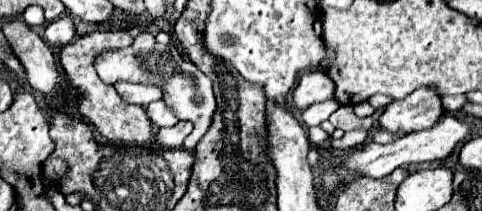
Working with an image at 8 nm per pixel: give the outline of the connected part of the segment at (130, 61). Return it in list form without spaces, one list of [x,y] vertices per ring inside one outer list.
[[[143,30],[129,48],[117,50],[117,52],[103,52],[95,62],[97,74],[103,82],[115,84],[117,80],[127,80],[135,84],[153,84],[163,90],[163,102],[171,106],[173,114],[179,120],[193,122],[193,132],[185,138],[183,148],[193,152],[199,140],[207,134],[211,126],[211,118],[215,114],[215,94],[213,94],[213,82],[207,78],[193,62],[183,60],[183,56],[177,52],[171,44],[159,44],[155,42],[153,34]]]

